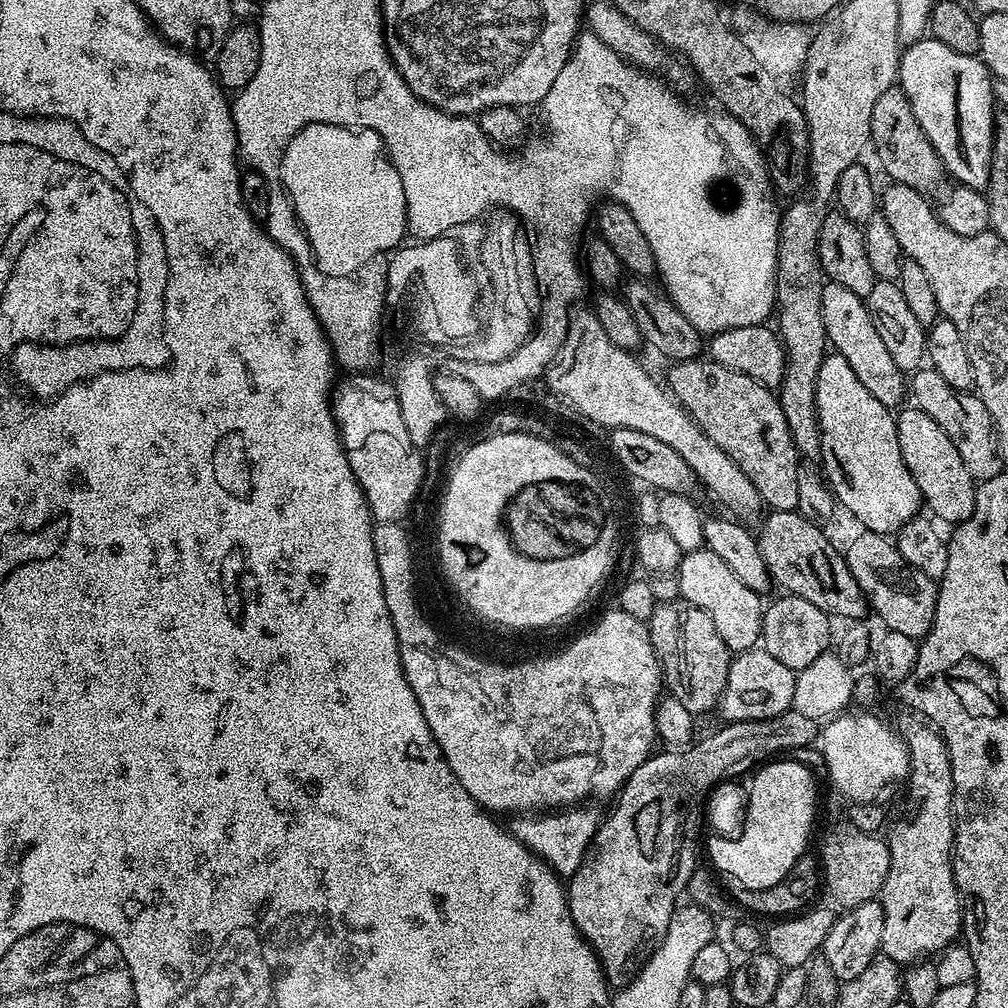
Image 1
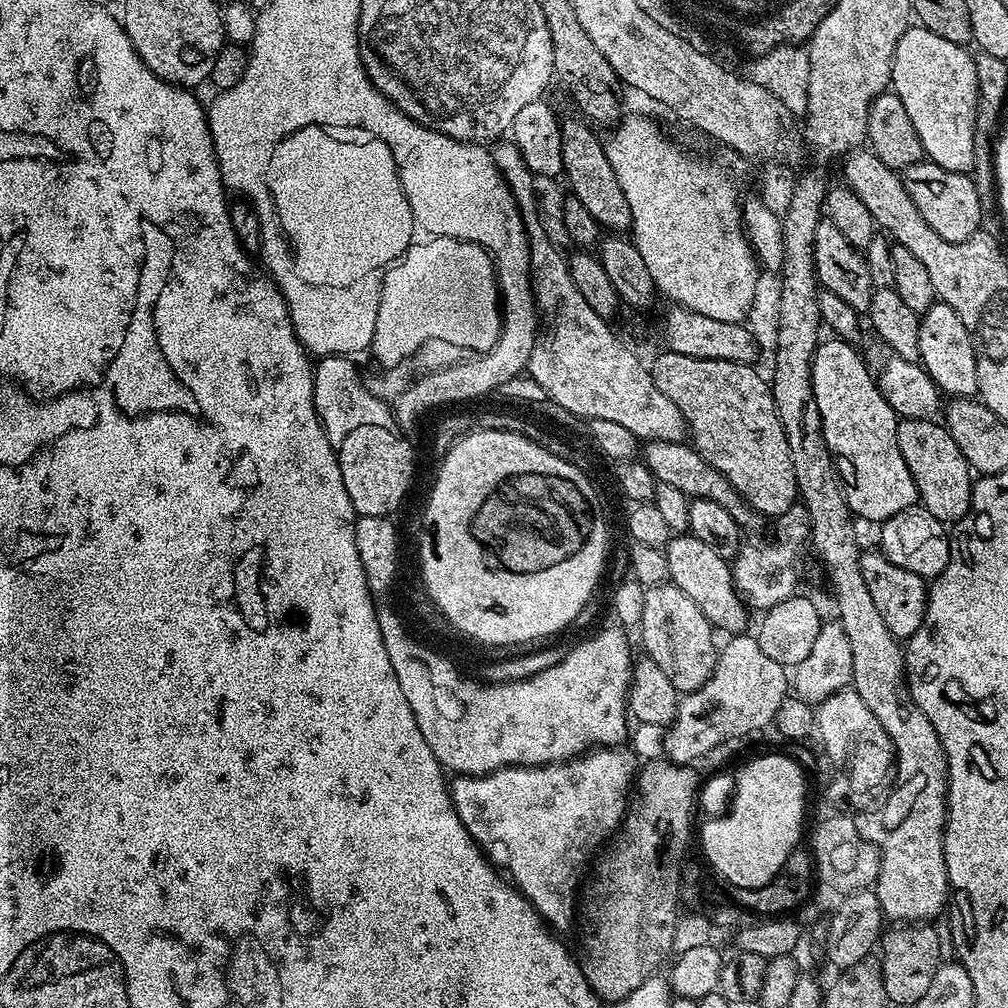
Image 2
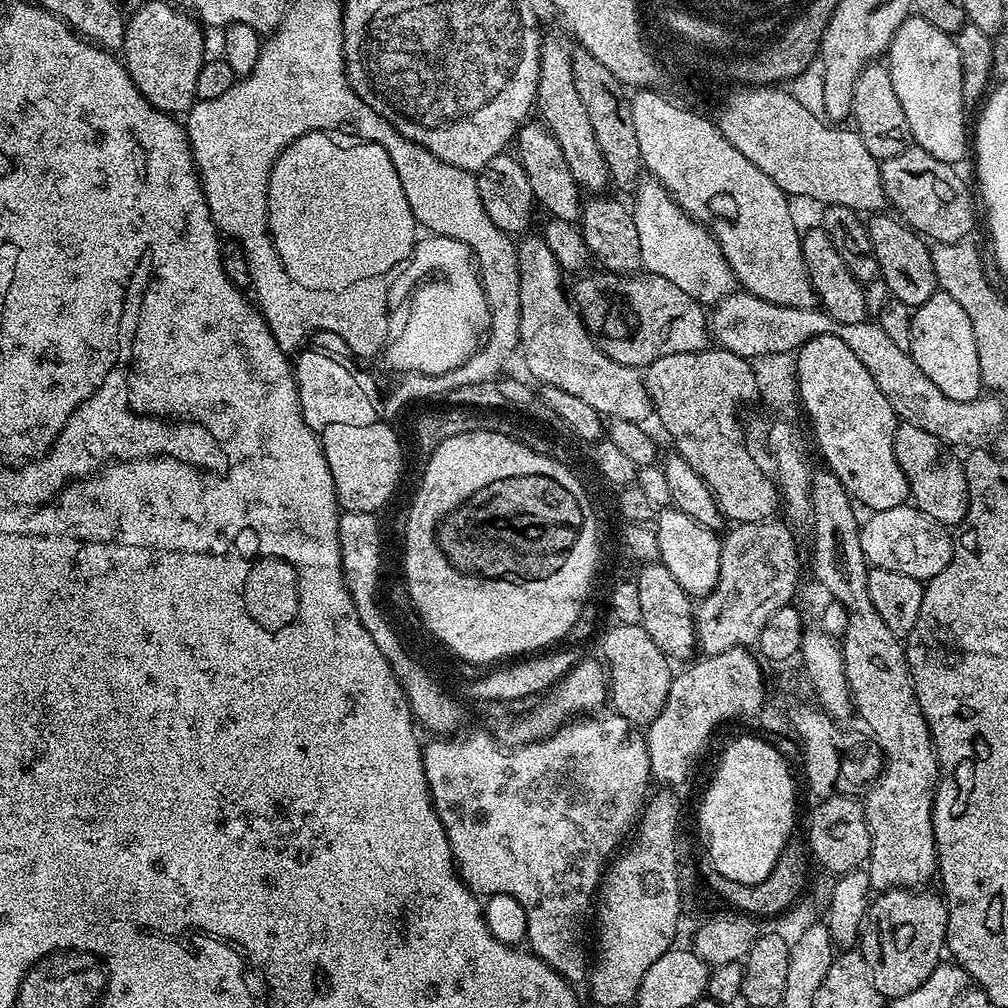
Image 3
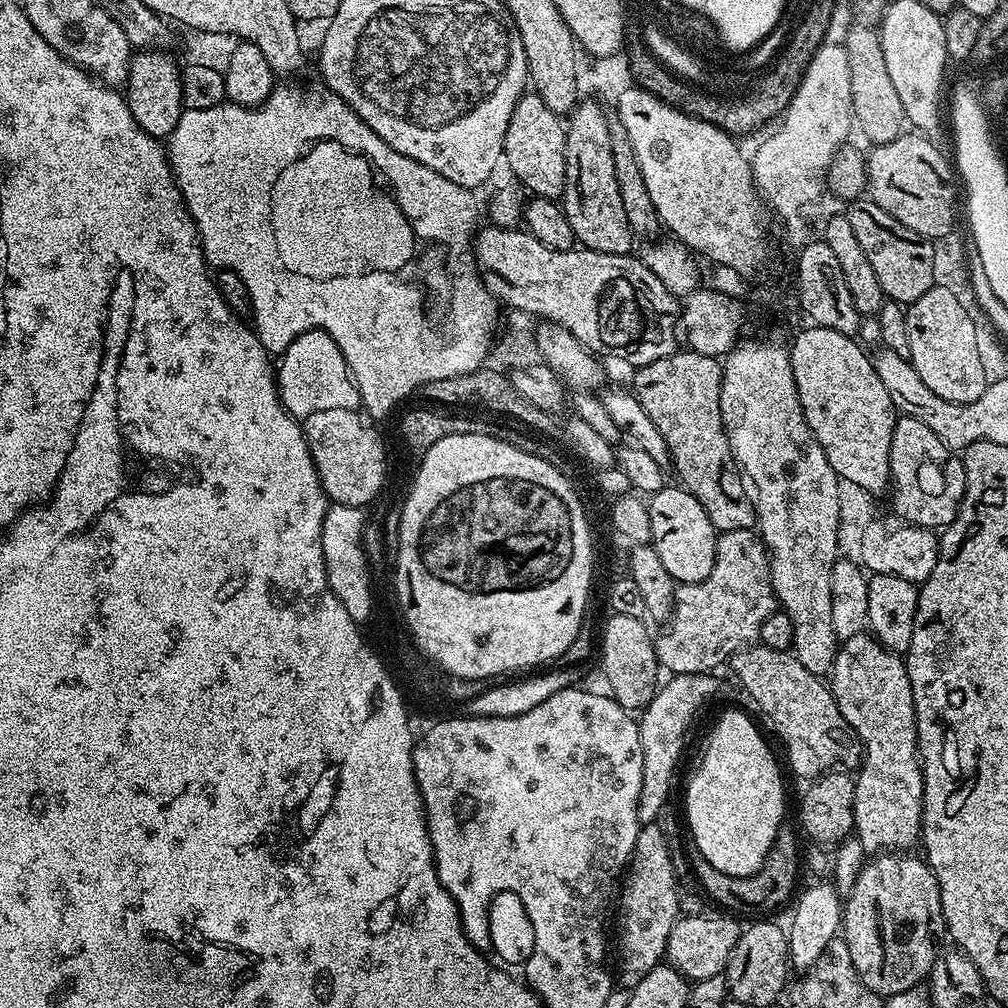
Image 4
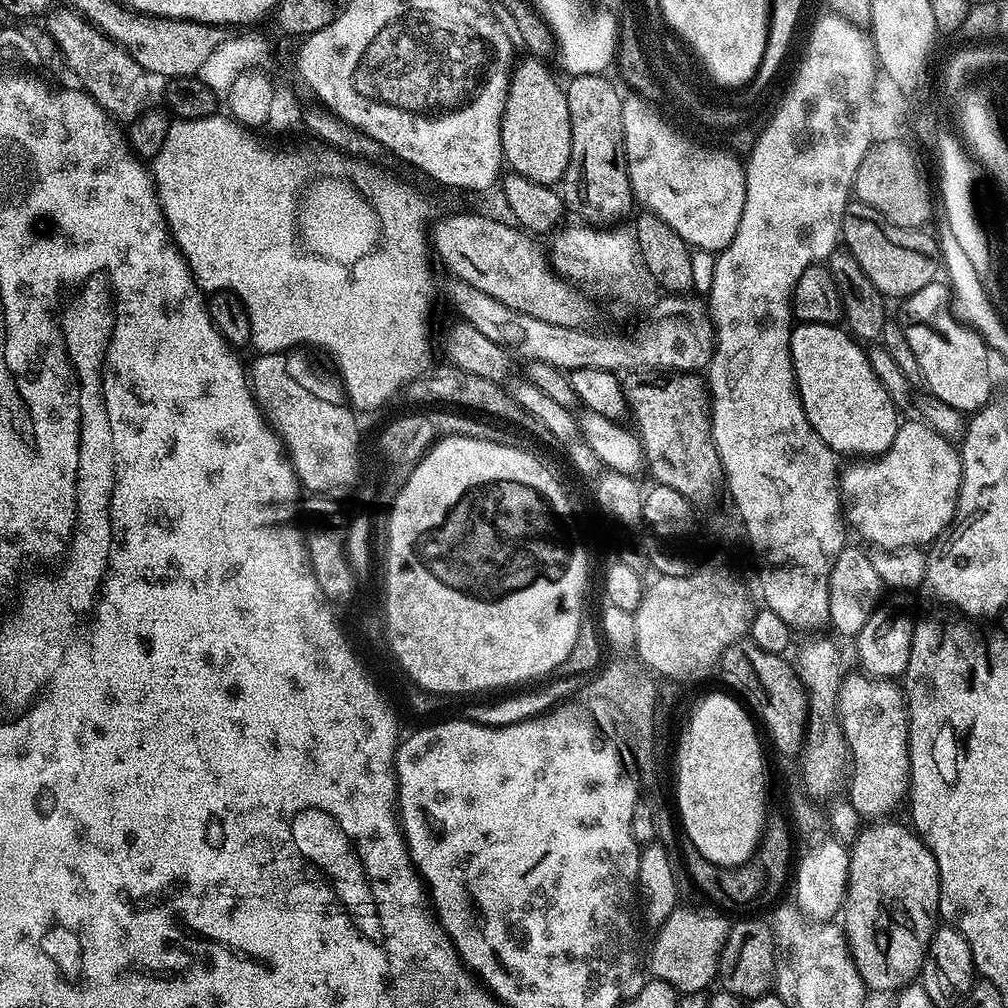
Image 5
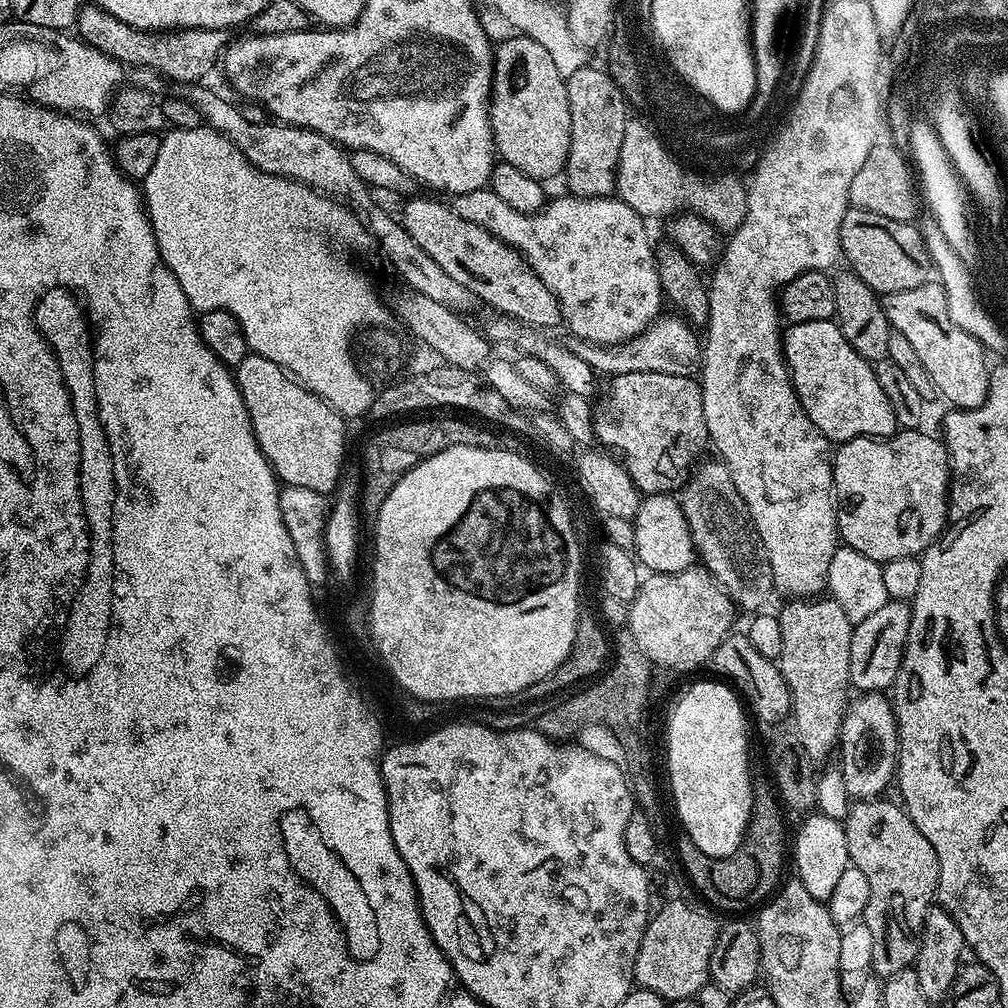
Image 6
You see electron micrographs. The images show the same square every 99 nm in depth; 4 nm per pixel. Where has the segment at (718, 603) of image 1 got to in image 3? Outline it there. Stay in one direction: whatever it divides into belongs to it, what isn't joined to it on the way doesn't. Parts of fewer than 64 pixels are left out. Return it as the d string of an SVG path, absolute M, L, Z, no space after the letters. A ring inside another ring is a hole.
M671 506L665 507L655 517L654 529L660 551L659 563L664 564L670 574L674 574L678 586L682 586L682 590L686 590L686 594L693 598L710 595L718 582L721 537L694 522L694 518L682 514L682 510Z

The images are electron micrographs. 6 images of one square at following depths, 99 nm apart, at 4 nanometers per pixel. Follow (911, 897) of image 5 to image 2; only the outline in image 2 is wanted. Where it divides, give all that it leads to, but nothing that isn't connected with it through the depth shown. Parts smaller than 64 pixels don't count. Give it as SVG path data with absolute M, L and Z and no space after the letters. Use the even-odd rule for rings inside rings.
M908 922L903 926L892 926L892 929L889 927L883 933L882 948L884 944L884 953L879 953L878 959L889 1005L905 1004L905 1006L911 1006L925 996L926 990L930 989L930 982L933 981L934 974L942 963L942 957L940 957L940 936L932 927L933 925L928 922Z

